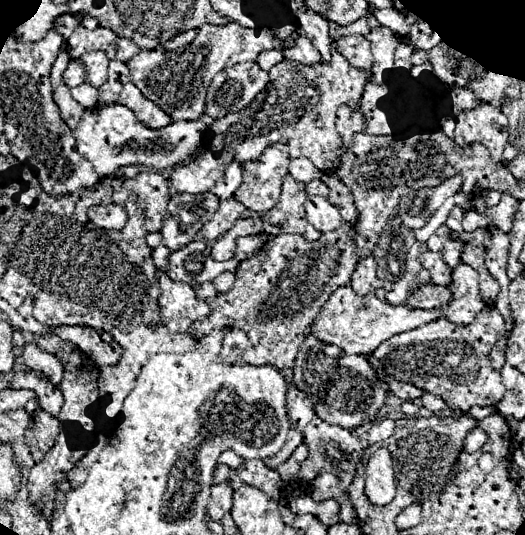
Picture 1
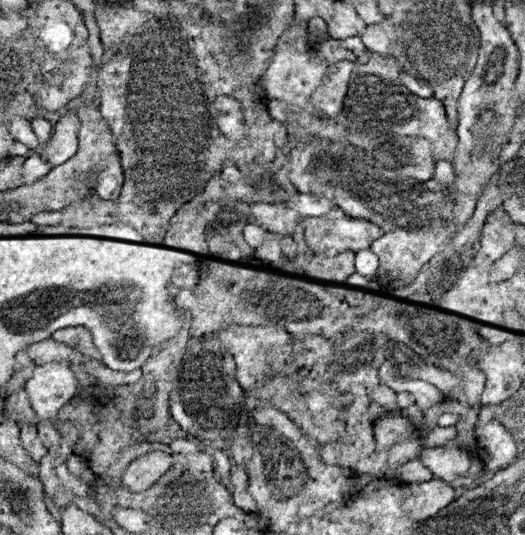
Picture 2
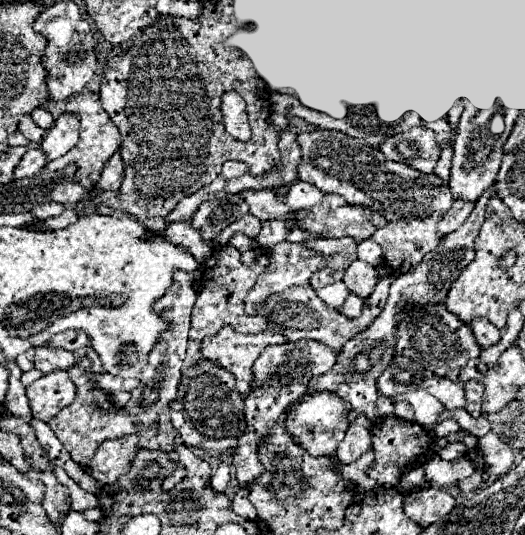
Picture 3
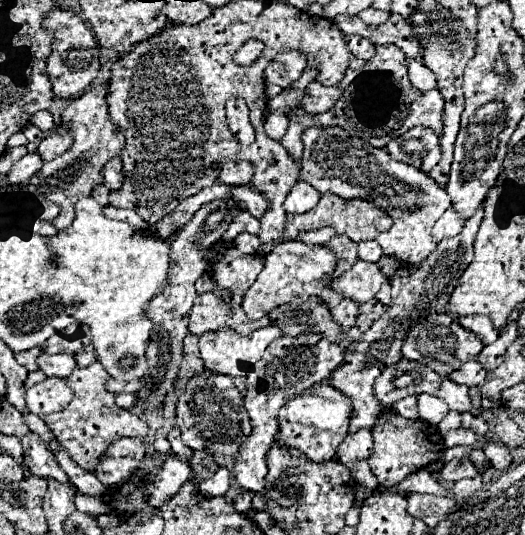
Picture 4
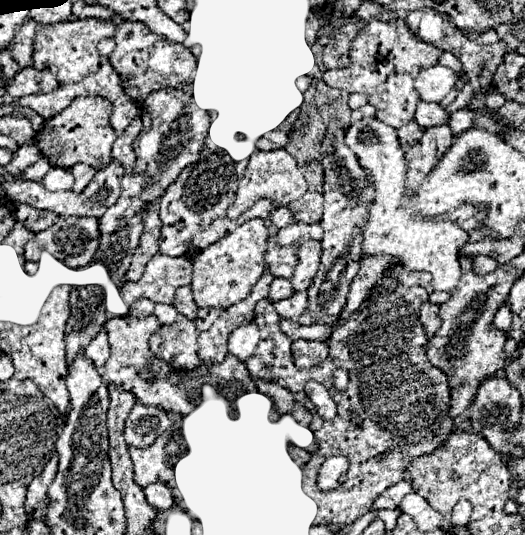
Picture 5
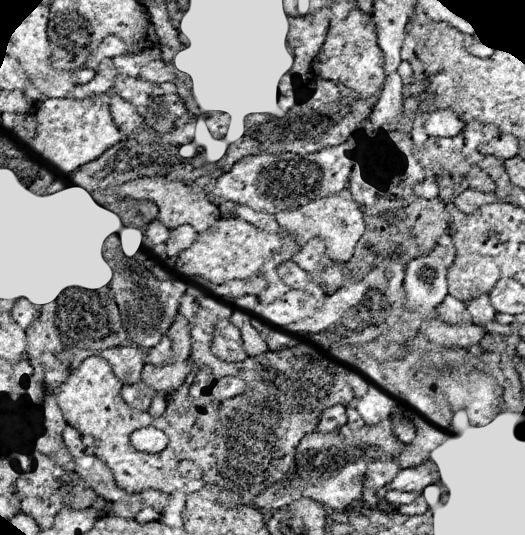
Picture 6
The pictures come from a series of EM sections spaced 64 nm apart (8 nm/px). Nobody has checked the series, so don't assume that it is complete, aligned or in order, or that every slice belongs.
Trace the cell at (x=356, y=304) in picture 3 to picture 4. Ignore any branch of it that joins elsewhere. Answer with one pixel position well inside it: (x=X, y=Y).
(x=345, y=315)

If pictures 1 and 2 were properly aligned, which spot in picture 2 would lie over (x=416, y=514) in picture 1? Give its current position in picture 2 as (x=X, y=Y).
(x=133, y=521)

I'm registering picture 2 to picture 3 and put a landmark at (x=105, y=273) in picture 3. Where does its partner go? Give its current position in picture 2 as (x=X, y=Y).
(x=106, y=266)

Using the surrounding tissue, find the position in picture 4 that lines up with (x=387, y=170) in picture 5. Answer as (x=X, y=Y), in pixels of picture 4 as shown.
(x=116, y=328)

